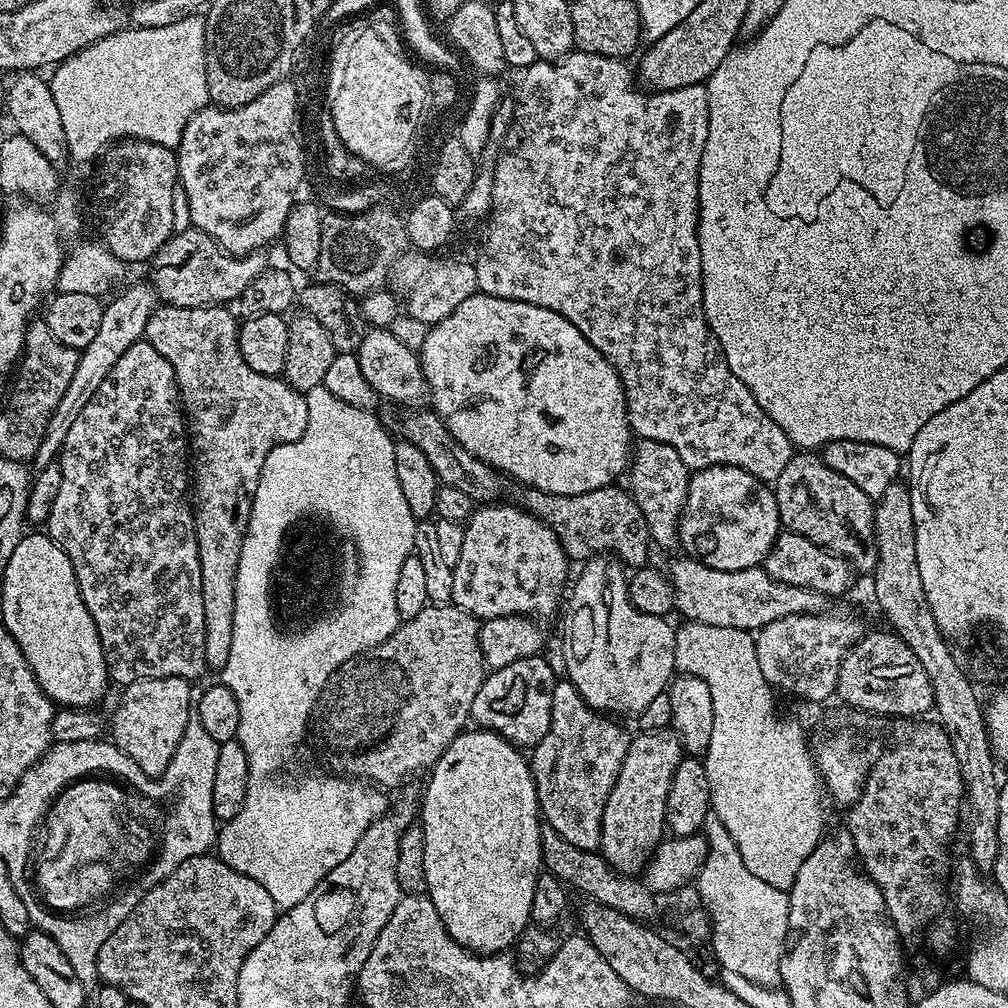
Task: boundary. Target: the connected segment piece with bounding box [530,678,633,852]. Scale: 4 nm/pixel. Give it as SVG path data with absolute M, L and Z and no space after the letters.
M566 678L557 679L550 730L531 749L532 777L538 790L540 815L571 845L595 852L600 847L606 798L616 784L633 737L611 715L598 712Z

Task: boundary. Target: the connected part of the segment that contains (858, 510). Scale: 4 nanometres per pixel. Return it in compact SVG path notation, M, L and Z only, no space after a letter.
M804 450L786 462L786 470L774 482L774 491L780 522L787 531L802 534L810 542L846 558L857 573L875 573L878 550L874 501L862 494L850 478L830 470L819 455Z

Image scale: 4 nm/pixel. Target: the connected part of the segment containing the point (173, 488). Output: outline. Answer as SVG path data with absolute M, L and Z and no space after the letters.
M139 340L134 346L130 346L130 350L126 350L126 354L122 354L122 358L118 358L114 370L110 370L110 374L106 374L106 382L102 382L102 386L98 386L98 394L94 394L94 398L90 398L89 404L82 410L82 415L75 420L74 426L70 426L70 434L66 434L66 442L58 457L58 463L62 470L62 487L58 489L58 499L54 501L54 510L50 510L46 532L47 535L55 540L58 546L62 546L62 550L67 554L74 566L74 574L78 578L78 590L82 590L82 602L86 602L86 610L90 610L90 618L94 618L94 626L98 626L98 634L102 642L106 666L108 667L109 681L113 685L127 686L135 680L177 676L189 682L196 682L196 679L203 672L206 672L208 663L206 662L206 622L202 618L202 562L198 562L196 517L194 515L194 504L190 499L190 440L186 435L186 413L180 403L180 391L176 385L176 371L172 369L170 362L166 362L166 358L162 358L162 354L158 354L158 350L154 350L154 346L148 344L147 340Z

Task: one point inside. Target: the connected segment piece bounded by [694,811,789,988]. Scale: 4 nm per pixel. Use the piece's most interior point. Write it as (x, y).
(749, 918)

